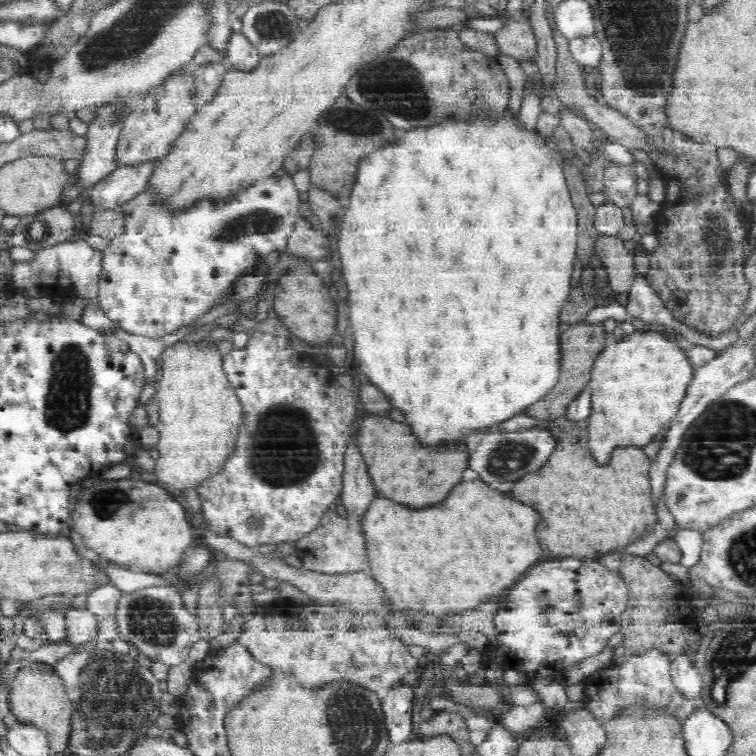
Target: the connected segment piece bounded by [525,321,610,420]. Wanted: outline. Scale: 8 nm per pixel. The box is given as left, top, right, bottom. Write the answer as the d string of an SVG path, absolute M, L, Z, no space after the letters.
M577 321L570 324L568 330L561 333L561 375L556 386L548 391L538 402L528 407L525 412L530 416L535 416L539 420L555 420L566 414L567 406L582 394L582 390L589 385L591 371L597 356L604 350L610 342L610 337L604 329L604 324L587 324Z

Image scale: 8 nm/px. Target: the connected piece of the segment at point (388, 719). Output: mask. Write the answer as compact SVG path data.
M402 683L382 694L384 723L392 744L408 742L412 736L413 686Z

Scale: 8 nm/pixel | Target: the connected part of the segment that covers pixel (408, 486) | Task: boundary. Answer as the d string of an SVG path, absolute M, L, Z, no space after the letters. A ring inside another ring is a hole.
M369 414L362 418L355 428L353 440L378 497L395 501L411 511L442 502L468 466L466 446L420 448L408 425L392 421L389 416Z

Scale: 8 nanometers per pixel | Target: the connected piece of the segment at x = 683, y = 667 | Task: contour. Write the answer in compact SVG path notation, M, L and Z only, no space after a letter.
M686 655L677 656L670 663L671 681L682 697L694 702L701 697L703 678Z

